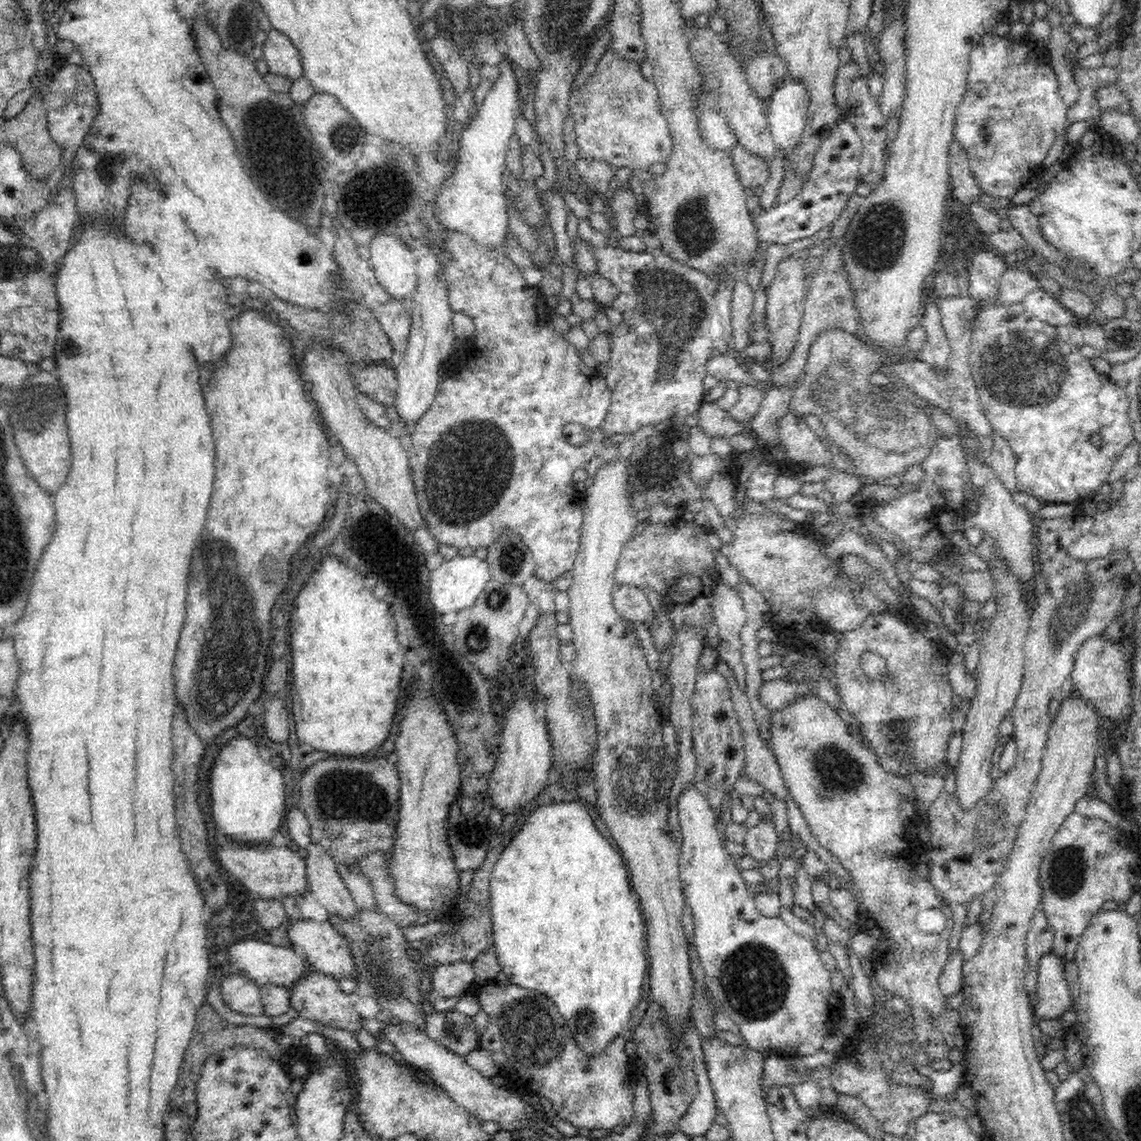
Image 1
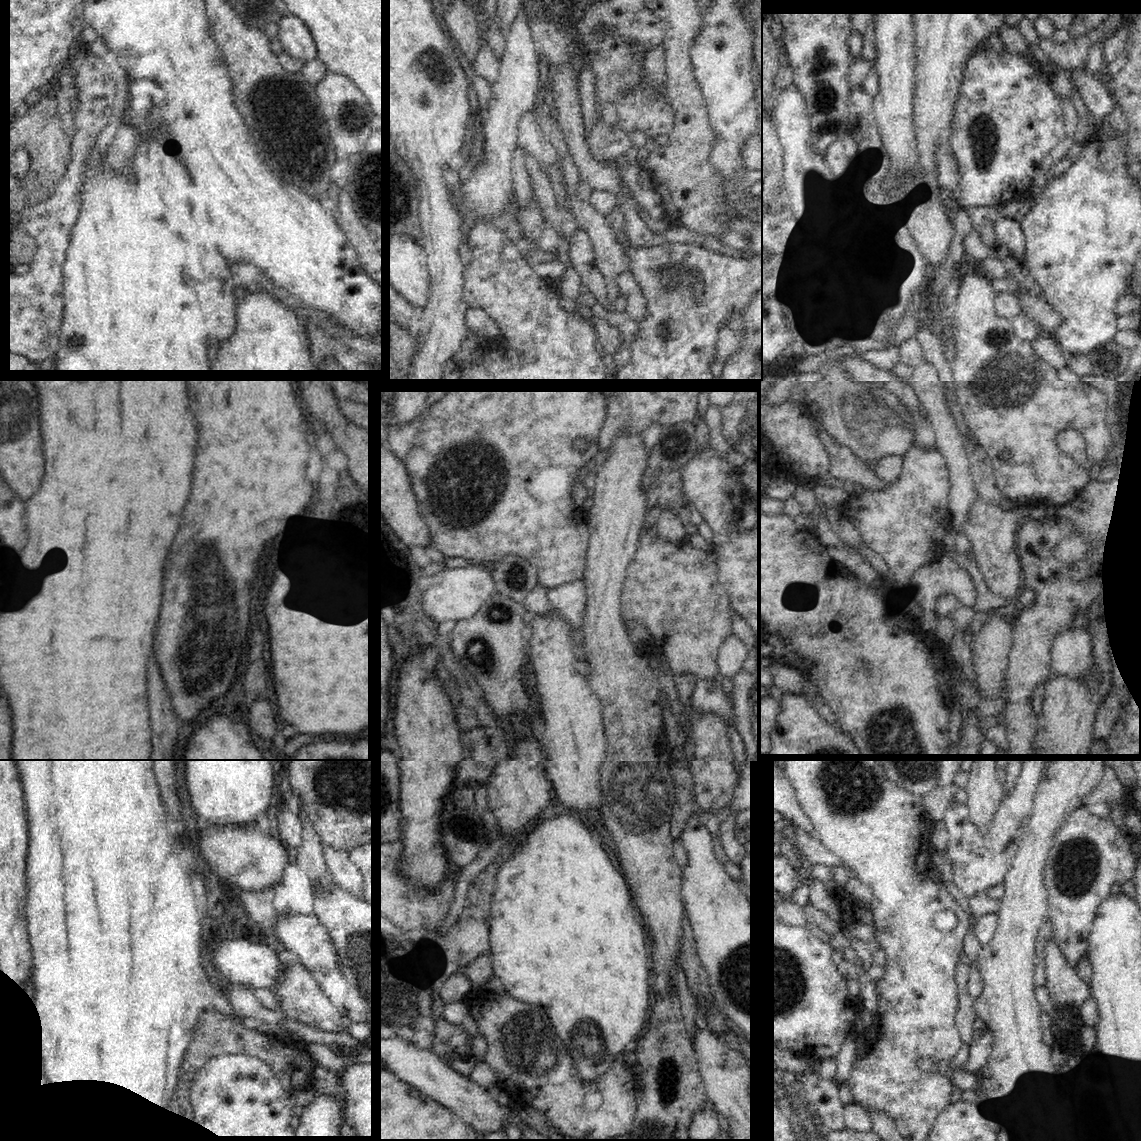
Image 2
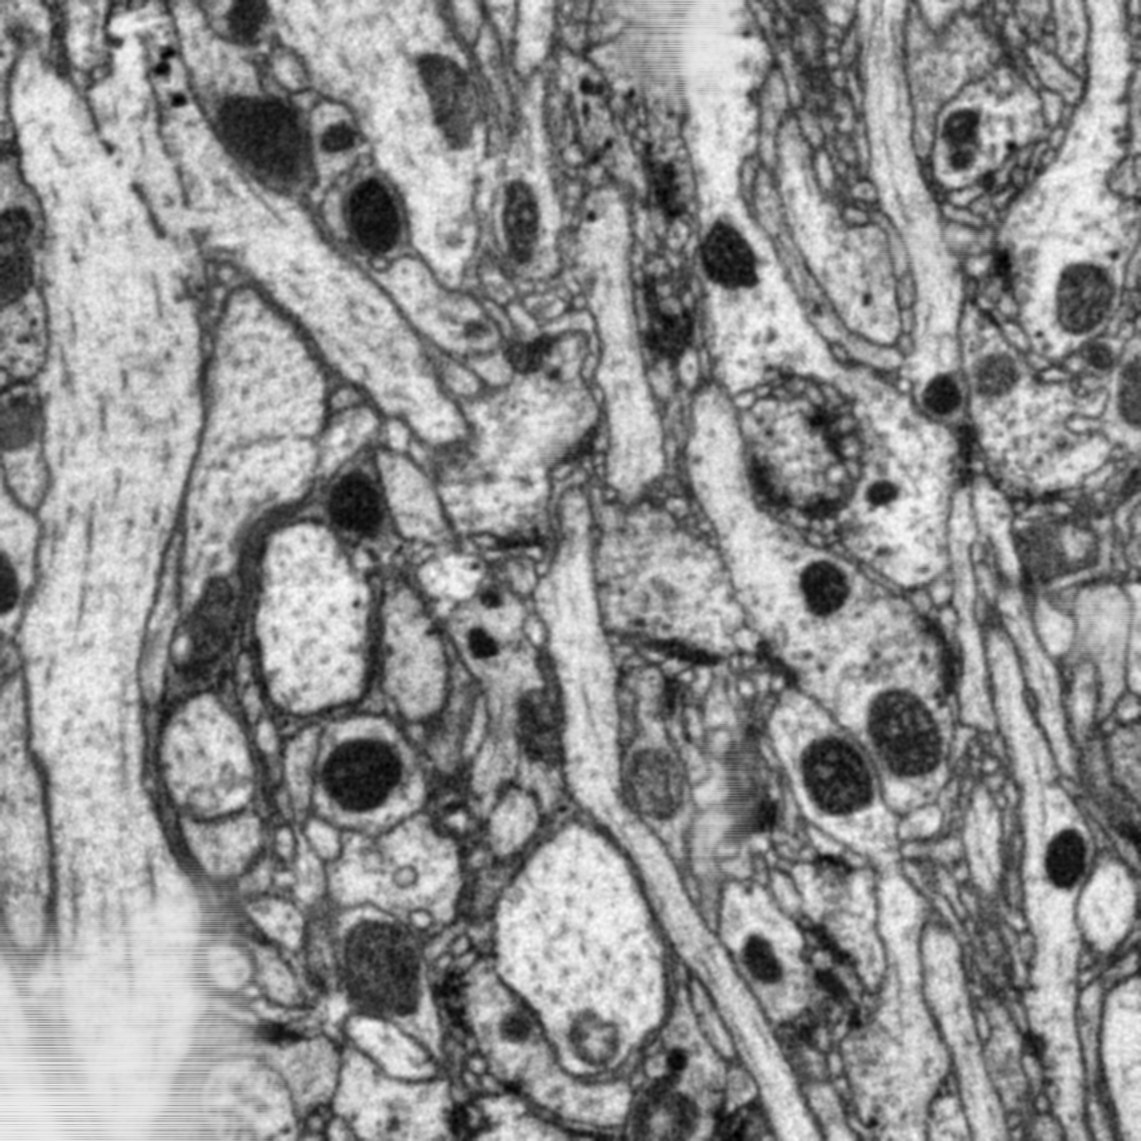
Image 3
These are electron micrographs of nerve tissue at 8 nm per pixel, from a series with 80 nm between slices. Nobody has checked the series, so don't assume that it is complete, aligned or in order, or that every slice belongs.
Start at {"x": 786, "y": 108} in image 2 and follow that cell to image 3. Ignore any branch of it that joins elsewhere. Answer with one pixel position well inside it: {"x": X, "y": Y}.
{"x": 851, "y": 264}

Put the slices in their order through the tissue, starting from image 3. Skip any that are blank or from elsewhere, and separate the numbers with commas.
3, 2, 1

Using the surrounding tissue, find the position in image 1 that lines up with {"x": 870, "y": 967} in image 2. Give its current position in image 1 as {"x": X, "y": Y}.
{"x": 852, "y": 965}

